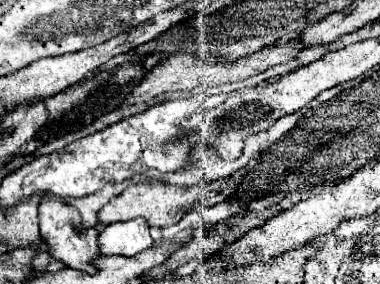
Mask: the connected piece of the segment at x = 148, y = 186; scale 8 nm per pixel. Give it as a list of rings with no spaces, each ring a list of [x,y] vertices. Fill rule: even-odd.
[[[160,181],[152,183],[138,183],[130,185],[124,189],[124,193],[116,199],[112,199],[108,205],[100,209],[100,227],[106,227],[108,223],[116,221],[130,221],[136,217],[144,217],[150,227],[170,227],[182,219],[186,211],[192,211],[200,205],[208,207],[208,181],[200,181],[194,187],[176,187],[176,185],[166,185]],[[202,191],[202,193],[200,193]]]

